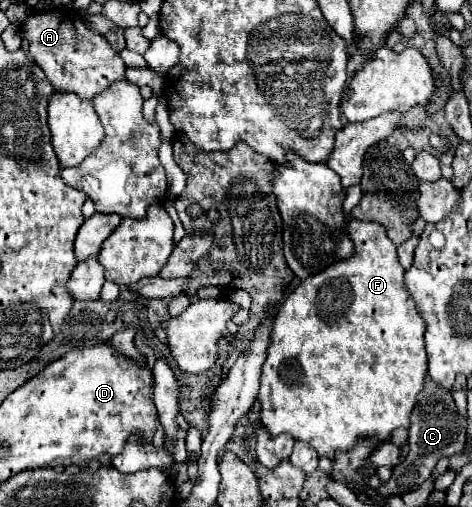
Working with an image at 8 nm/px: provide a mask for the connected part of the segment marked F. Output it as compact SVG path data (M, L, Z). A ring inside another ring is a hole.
M351 219L347 223L347 231L351 233L351 239L355 243L355 255L343 261L337 261L335 265L329 265L323 269L323 273L317 273L315 277L309 277L309 281L301 281L295 285L295 289L289 293L289 297L279 305L279 311L273 321L273 331L271 331L271 343L267 347L267 359L261 369L261 387L257 393L257 401L261 403L261 425L269 431L271 437L277 437L281 433L293 435L293 439L309 443L319 457L329 457L331 461L335 459L337 451L351 451L359 439L379 439L385 441L391 437L393 429L397 427L409 427L409 417L411 411L415 409L417 395L425 387L425 377L427 377L427 353L425 353L425 323L423 317L403 281L405 269L399 265L397 259L397 249L393 241L387 237L385 229L375 223L363 223Z

